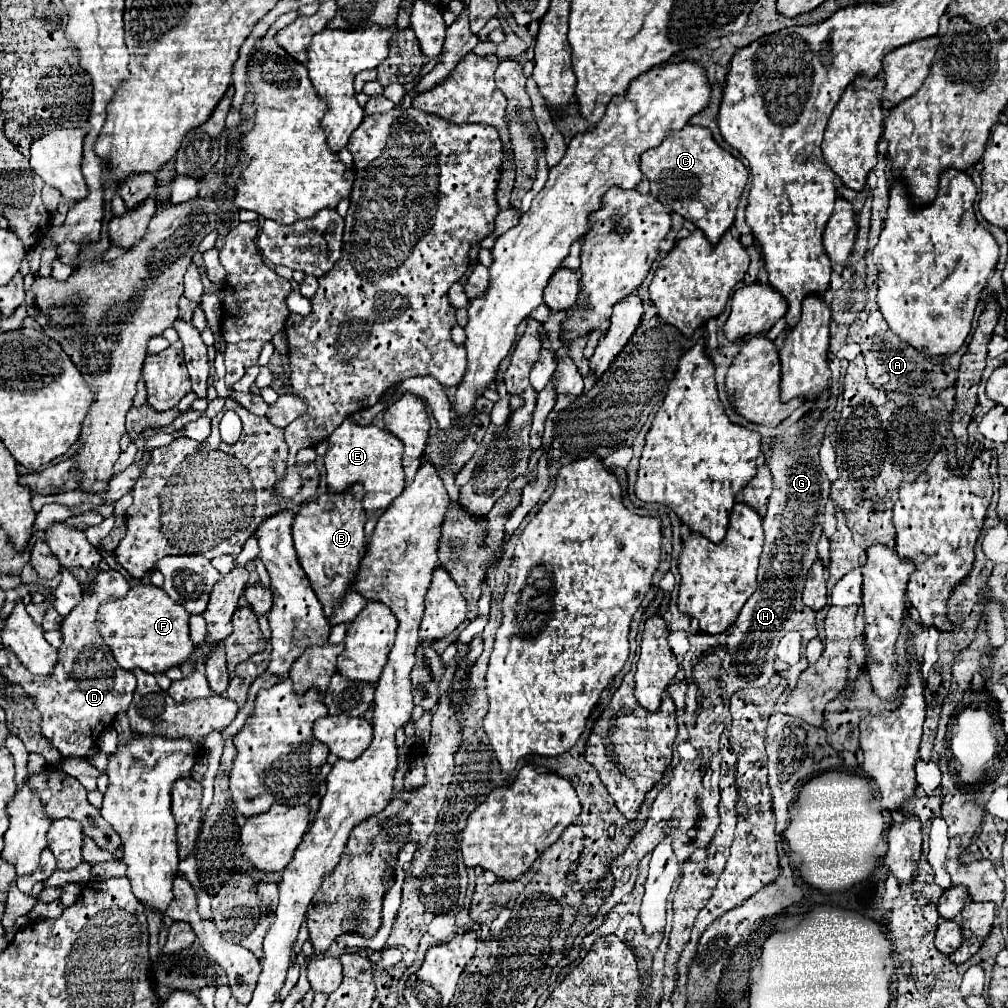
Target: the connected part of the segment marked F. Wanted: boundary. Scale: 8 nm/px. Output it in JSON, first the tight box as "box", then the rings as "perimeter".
{"box":[98,585,194,673],"perimeter":[[[136,585],[128,589],[126,597],[108,599],[98,609],[98,627],[110,647],[116,663],[128,671],[144,669],[148,673],[164,673],[174,665],[182,665],[194,651],[194,643],[188,635],[190,613],[172,601],[162,587]]]}

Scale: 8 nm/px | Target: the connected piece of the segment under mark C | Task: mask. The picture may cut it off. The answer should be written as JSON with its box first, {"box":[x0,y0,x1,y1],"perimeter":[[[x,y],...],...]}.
{"box":[640,125,748,245],"perimeter":[[[686,125],[682,131],[666,137],[658,147],[644,151],[640,157],[640,169],[650,181],[650,193],[656,195],[656,199],[668,211],[688,219],[688,205],[692,201],[700,201],[706,207],[706,215],[694,223],[700,231],[704,231],[710,243],[716,245],[720,237],[732,227],[738,199],[748,181],[748,169],[738,157],[714,141],[710,129]]]}

